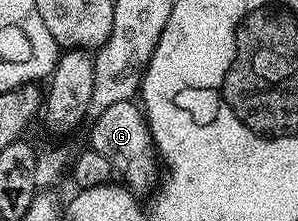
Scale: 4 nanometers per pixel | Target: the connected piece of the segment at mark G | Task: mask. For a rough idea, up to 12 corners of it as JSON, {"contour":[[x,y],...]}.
{"contour":[[140,104],[98,112],[90,150],[132,192],[156,186],[157,152]]}

